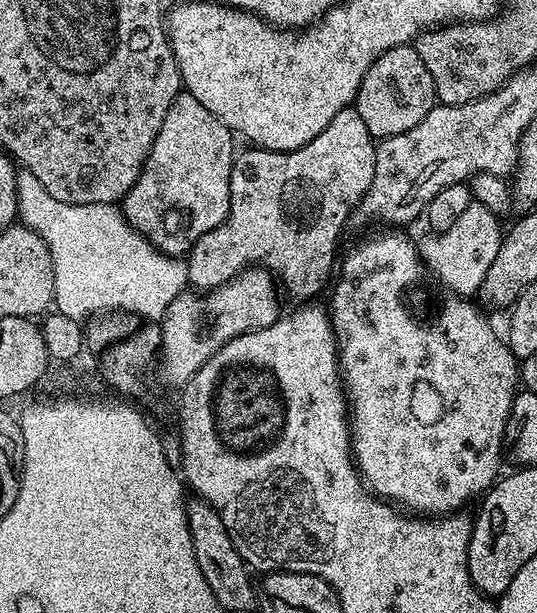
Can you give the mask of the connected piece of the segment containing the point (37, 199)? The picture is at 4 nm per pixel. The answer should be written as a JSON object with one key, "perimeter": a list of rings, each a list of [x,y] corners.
{"perimeter":[[[21,169],[16,176],[16,216],[19,225],[38,232],[38,236],[42,236],[48,246],[51,262],[54,264],[55,309],[76,321],[83,321],[90,314],[94,316],[98,313],[121,312],[137,314],[141,319],[156,322],[163,319],[166,308],[187,289],[187,263],[157,249],[132,226],[117,205],[74,205],[54,200],[54,196],[46,192],[44,185],[29,170]]]}

